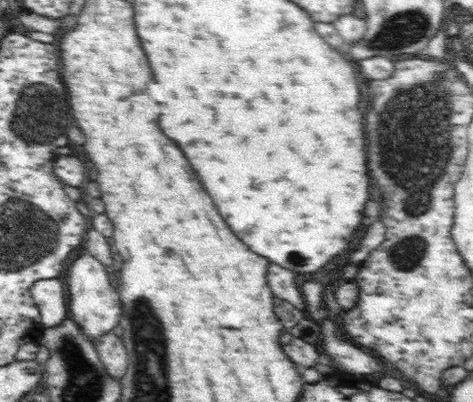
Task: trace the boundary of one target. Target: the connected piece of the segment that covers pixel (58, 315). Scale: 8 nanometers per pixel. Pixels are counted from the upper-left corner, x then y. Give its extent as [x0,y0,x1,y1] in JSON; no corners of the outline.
[30,279,68,328]

